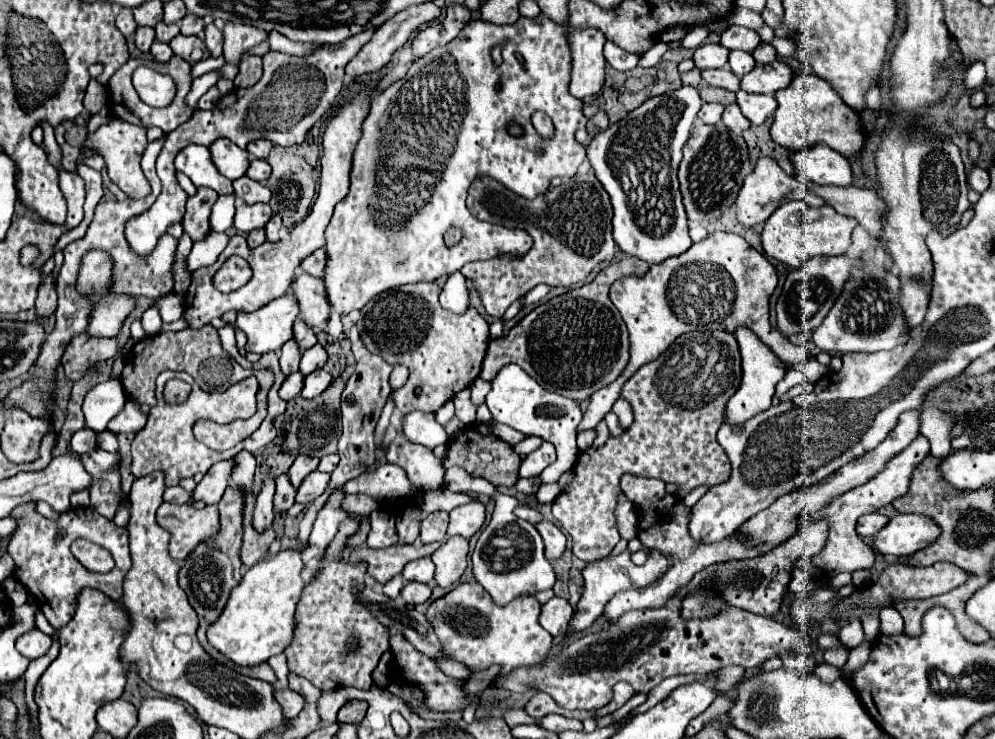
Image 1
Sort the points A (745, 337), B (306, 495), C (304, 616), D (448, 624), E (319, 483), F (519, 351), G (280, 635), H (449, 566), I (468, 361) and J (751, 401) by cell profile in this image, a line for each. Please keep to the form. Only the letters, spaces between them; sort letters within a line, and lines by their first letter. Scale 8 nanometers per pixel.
A J
B E
C
D
F
G
H
I

